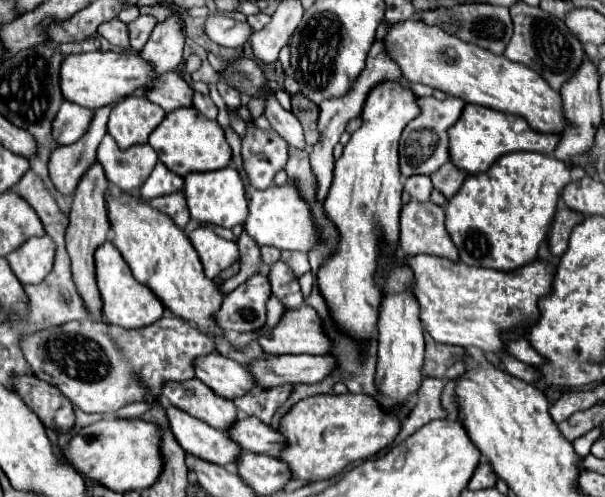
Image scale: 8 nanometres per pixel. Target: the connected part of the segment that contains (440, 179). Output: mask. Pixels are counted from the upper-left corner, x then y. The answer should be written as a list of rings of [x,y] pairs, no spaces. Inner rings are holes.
[[[448,161],[444,167],[440,167],[436,175],[432,175],[434,187],[442,191],[446,199],[450,199],[460,189],[464,179],[466,179],[466,171],[460,171],[452,161]]]

